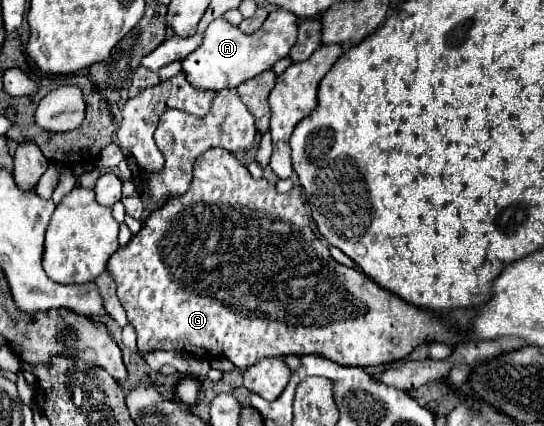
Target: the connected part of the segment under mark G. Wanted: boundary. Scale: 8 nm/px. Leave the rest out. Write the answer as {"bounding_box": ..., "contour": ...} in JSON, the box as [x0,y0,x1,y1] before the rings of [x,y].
{"bounding_box":[108,148,468,368],"contour":[[[212,148],[196,160],[194,180],[192,180],[188,194],[184,194],[180,198],[172,198],[160,210],[152,212],[150,218],[144,222],[142,230],[130,240],[130,244],[124,248],[118,248],[110,256],[108,270],[112,272],[112,276],[118,284],[118,298],[128,312],[128,322],[134,326],[134,330],[138,334],[138,350],[142,350],[142,352],[152,352],[152,350],[160,350],[160,348],[162,350],[188,350],[188,352],[194,352],[194,354],[204,356],[204,358],[224,356],[232,364],[236,364],[238,368],[250,368],[254,362],[258,362],[260,358],[266,358],[266,356],[318,354],[318,356],[326,356],[342,366],[368,368],[368,366],[380,366],[380,364],[402,360],[416,346],[426,344],[426,342],[442,342],[450,348],[456,348],[460,342],[464,342],[468,338],[458,328],[450,326],[446,320],[434,316],[432,312],[420,310],[420,308],[404,302],[396,294],[380,288],[374,280],[370,280],[362,272],[338,264],[330,256],[330,252],[322,244],[322,240],[314,236],[314,232],[310,228],[310,218],[308,218],[306,208],[304,208],[302,190],[298,186],[294,186],[288,194],[278,194],[276,188],[266,178],[260,178],[260,180],[250,178],[246,166],[242,166],[228,150],[220,150],[220,148]]]}

